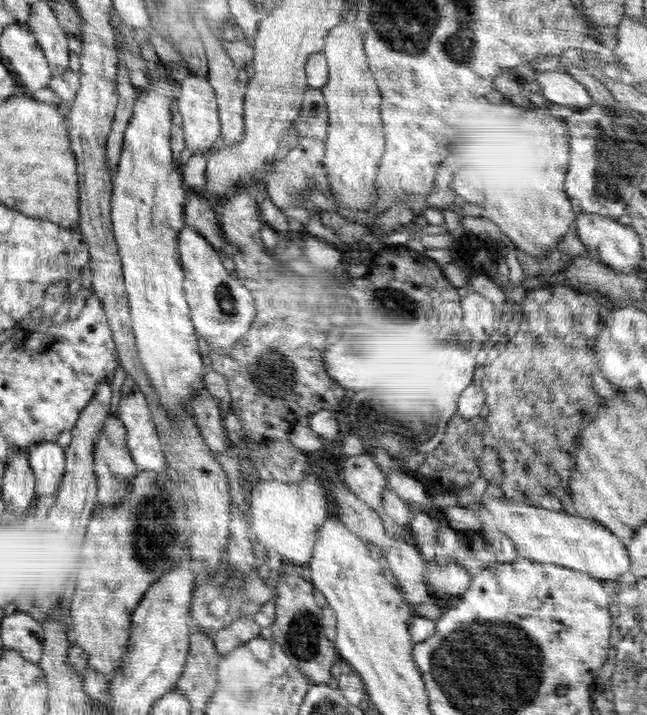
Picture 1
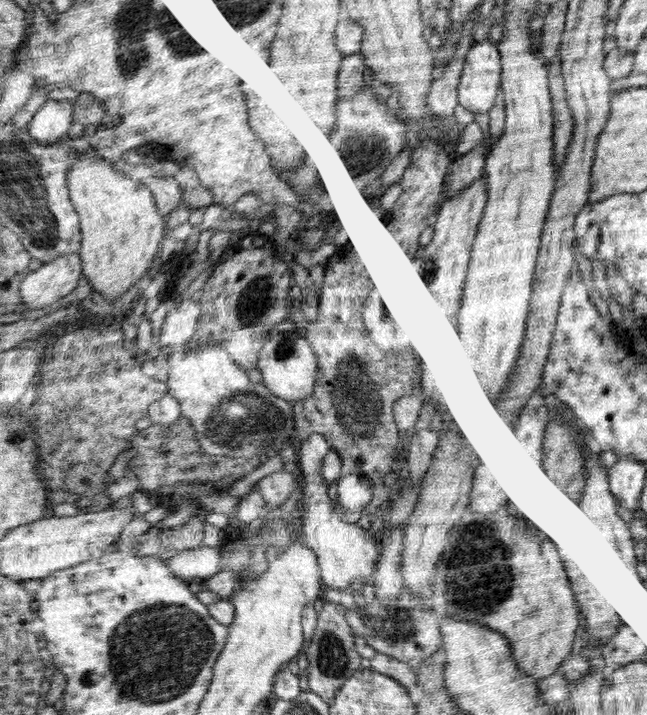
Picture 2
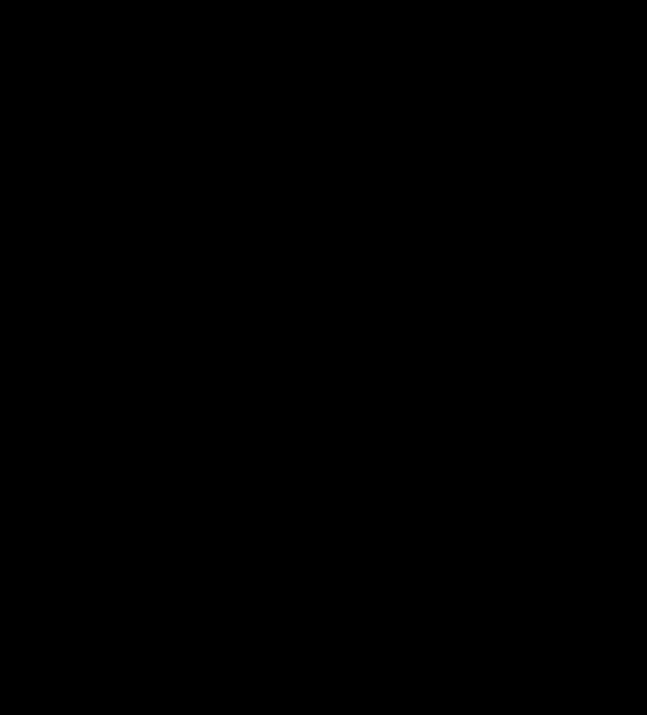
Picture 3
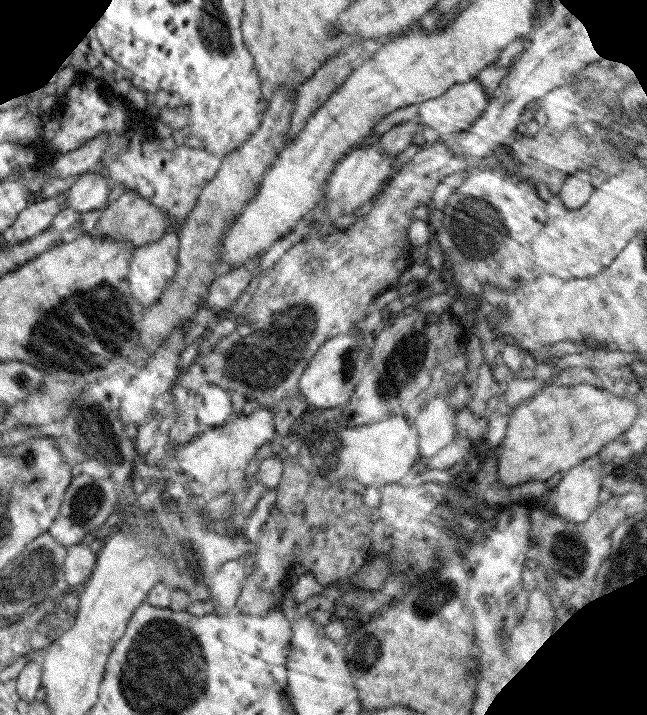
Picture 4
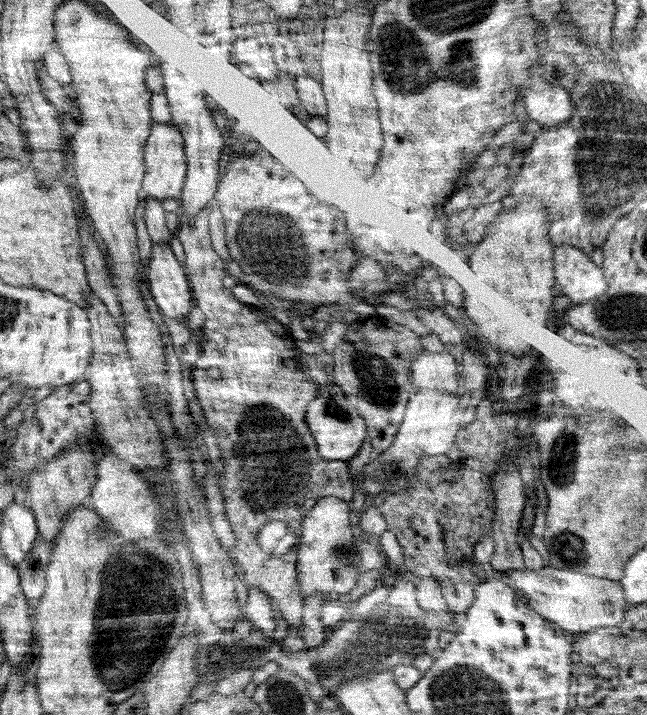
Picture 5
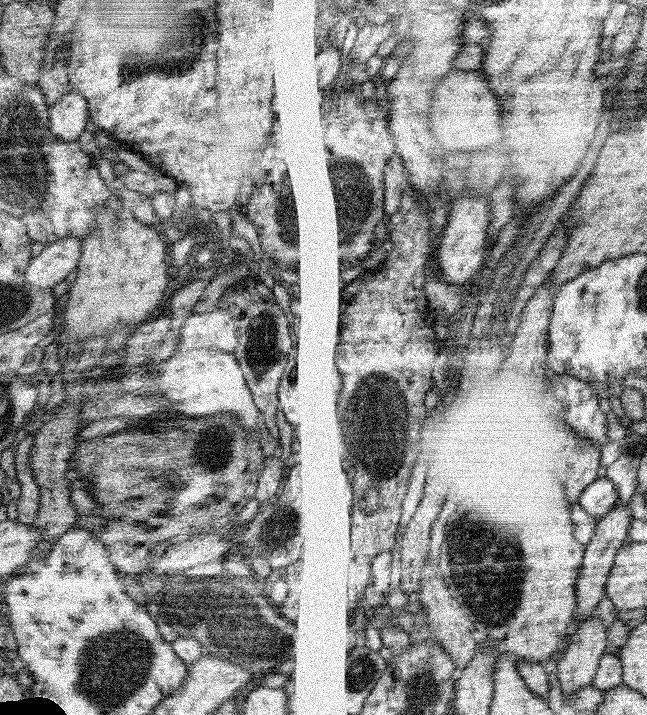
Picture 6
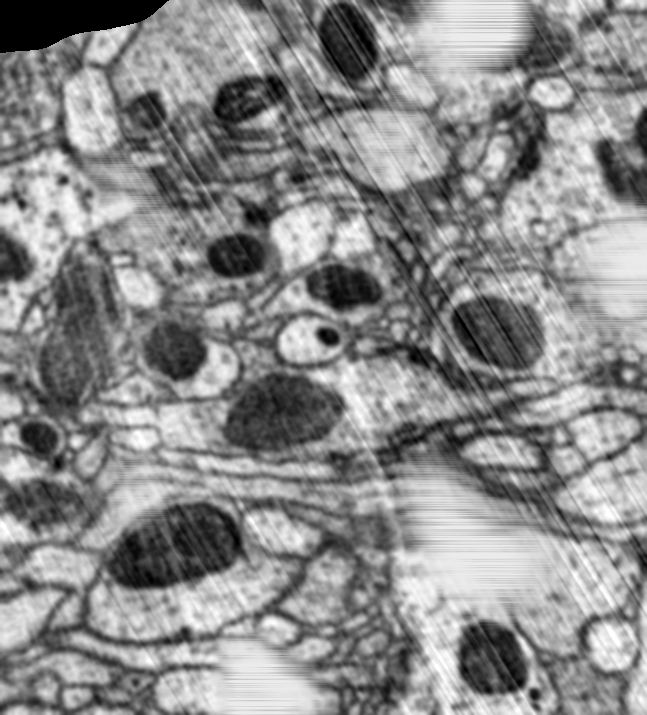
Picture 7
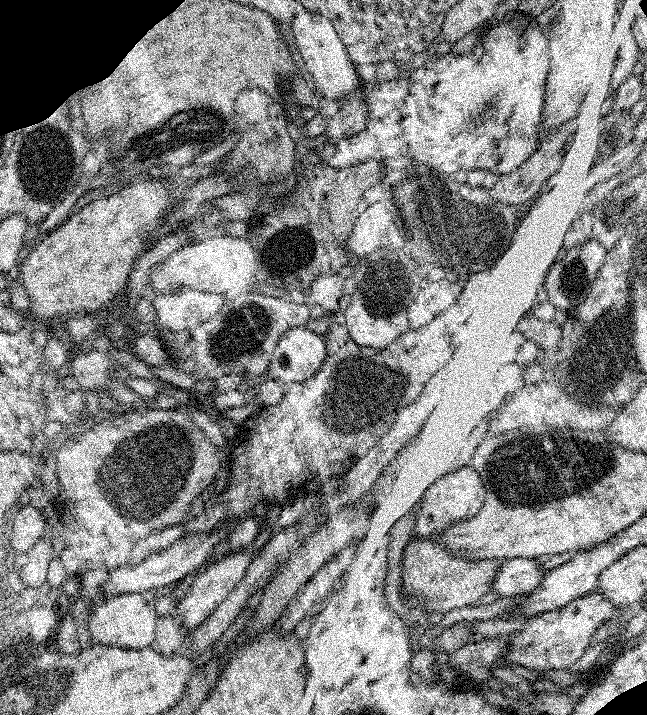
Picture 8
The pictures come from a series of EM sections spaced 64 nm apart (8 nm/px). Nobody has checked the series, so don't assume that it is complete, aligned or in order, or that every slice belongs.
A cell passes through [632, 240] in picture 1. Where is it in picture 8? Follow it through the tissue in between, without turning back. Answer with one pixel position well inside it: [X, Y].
[4, 245]

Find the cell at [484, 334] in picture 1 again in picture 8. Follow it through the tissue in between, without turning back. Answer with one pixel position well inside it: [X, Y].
[184, 308]

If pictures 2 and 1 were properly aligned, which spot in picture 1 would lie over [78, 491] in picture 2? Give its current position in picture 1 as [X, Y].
[535, 481]

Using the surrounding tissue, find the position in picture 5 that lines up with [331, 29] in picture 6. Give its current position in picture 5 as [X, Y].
[302, 55]

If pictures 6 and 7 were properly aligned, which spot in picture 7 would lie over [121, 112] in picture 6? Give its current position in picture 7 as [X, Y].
[562, 141]

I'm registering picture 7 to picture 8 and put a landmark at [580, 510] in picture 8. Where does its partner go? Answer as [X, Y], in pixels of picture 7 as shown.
[186, 597]

